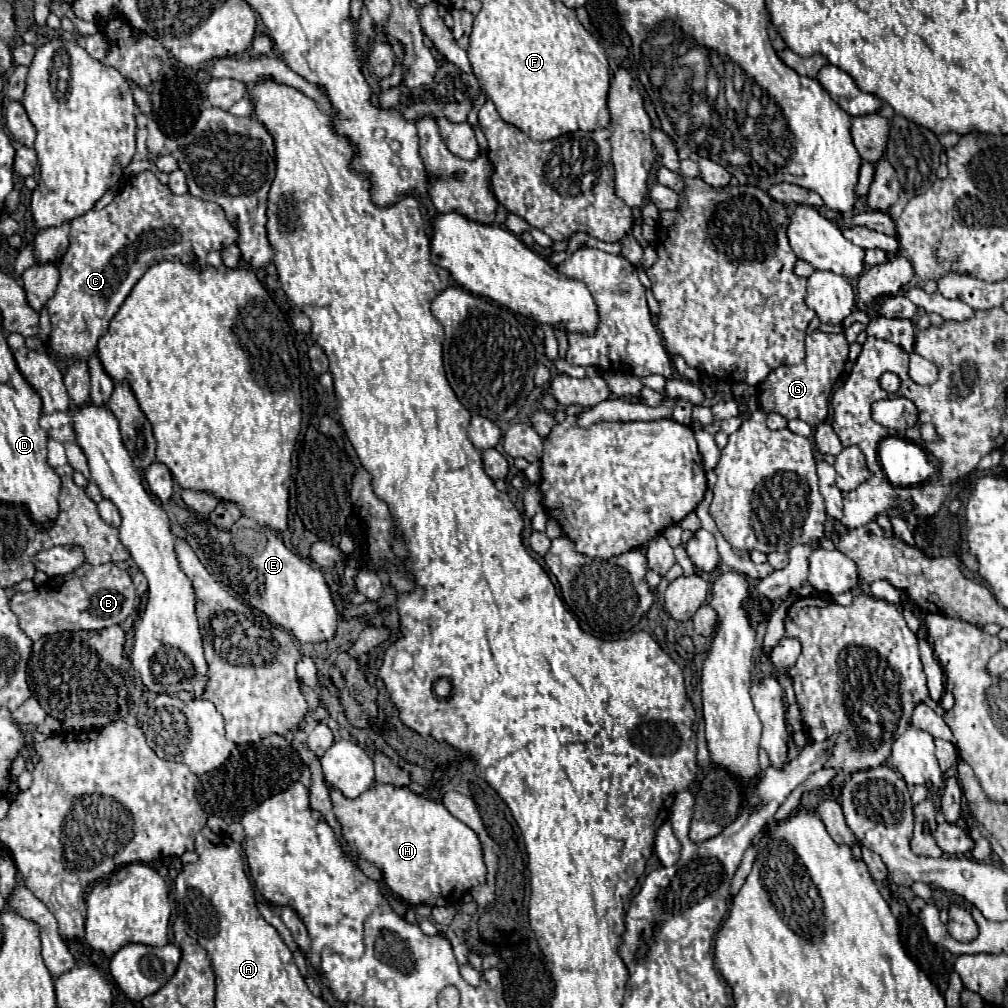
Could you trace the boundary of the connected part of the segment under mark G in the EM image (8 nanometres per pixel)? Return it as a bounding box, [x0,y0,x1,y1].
[757,331,849,427]

